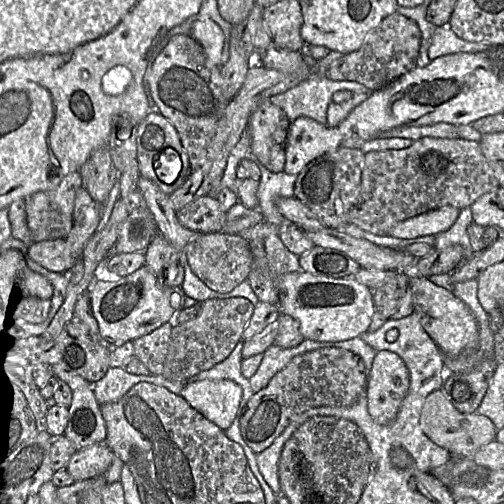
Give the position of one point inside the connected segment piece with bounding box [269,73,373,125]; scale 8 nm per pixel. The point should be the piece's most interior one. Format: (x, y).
(311, 97)

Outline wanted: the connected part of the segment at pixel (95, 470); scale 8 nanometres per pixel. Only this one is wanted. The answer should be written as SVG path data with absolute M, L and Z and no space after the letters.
M106 442L76 451L66 470L75 481L91 479L104 475L115 457Z

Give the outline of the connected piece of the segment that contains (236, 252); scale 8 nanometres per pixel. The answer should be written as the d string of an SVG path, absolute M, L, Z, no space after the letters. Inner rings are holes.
M218 232L202 233L184 249L195 275L211 290L226 293L248 279L253 262L249 242L239 235Z

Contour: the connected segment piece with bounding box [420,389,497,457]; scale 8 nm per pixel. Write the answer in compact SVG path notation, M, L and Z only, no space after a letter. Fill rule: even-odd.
M442 389L432 391L425 398L420 413L420 426L431 441L447 449L455 457L473 457L478 449L495 440L497 434L493 422L487 416L477 412L459 412Z

